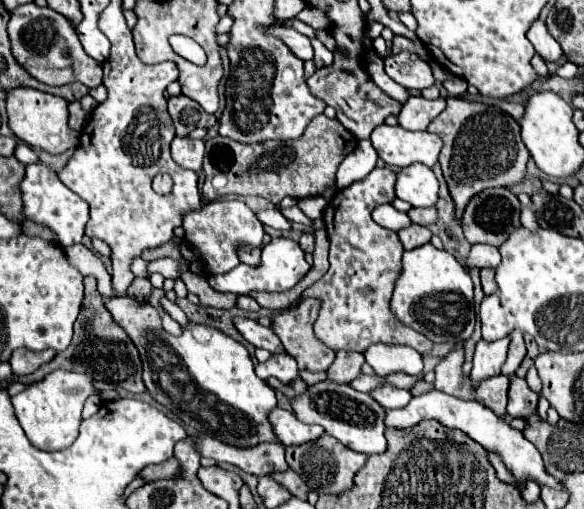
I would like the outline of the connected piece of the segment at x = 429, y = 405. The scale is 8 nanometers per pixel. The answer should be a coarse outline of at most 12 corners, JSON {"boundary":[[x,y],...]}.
{"boundary":[[440,391],[386,411],[386,427],[436,419],[498,455],[514,487],[562,489],[540,451],[476,399]]}

